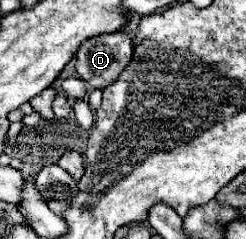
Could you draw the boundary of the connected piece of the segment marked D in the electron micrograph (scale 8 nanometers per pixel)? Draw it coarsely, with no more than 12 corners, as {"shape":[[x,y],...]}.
{"shape":[[127,32],[89,38],[79,78],[107,88],[133,58]]}

